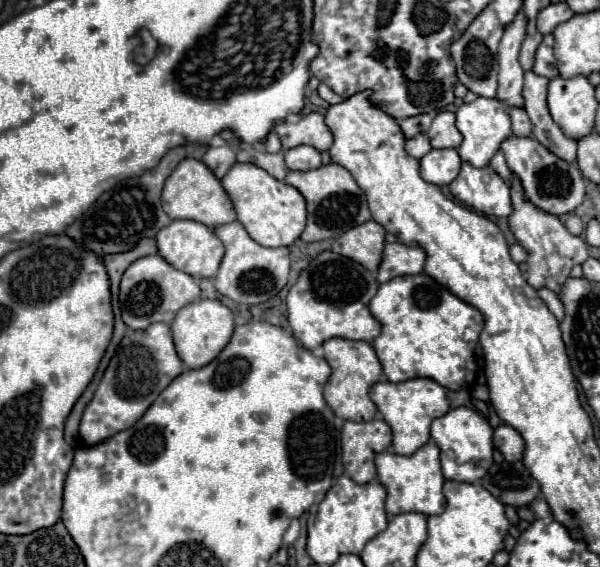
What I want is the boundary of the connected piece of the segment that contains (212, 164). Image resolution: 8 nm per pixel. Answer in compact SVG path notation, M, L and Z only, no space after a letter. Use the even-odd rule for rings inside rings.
M222 145L222 147L208 147L208 151L202 157L202 163L218 177L222 179L226 175L226 171L236 163L236 155L230 147Z

